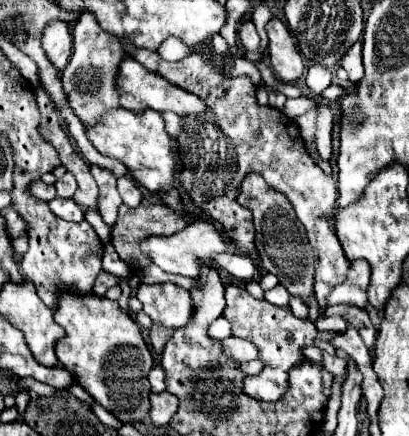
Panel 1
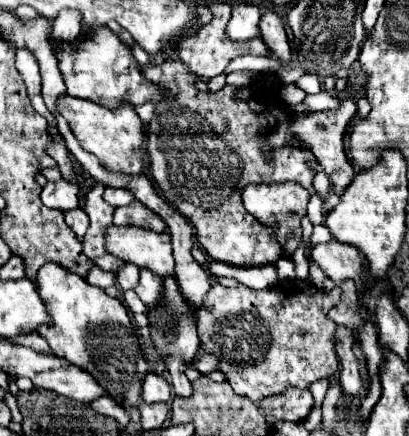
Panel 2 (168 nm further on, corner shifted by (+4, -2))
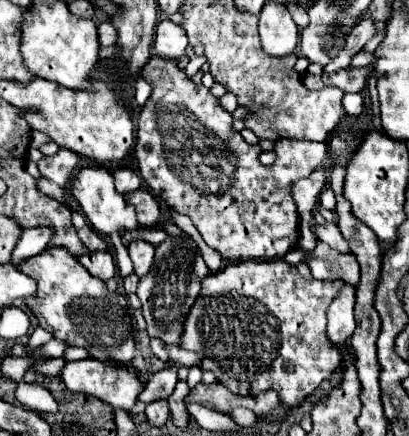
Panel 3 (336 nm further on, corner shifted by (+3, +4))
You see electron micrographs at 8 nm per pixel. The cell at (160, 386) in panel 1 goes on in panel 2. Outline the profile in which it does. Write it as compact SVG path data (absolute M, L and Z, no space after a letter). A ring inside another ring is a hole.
M151 372L143 380L143 394L141 394L141 398L147 404L169 402L169 398L171 398L171 386L167 384L167 380L163 376L157 376L157 374Z

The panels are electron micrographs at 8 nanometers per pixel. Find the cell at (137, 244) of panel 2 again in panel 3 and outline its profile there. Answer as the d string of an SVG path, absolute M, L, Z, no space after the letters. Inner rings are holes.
M82 168L72 182L72 194L80 202L80 208L86 214L86 218L92 222L94 230L98 230L100 234L112 236L112 234L142 230L142 226L136 220L134 206L126 204L124 196L114 190L112 174L106 168Z

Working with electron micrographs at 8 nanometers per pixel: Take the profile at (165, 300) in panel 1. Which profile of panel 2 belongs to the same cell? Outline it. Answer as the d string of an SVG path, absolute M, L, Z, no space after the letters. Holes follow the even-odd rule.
M139 268L141 270L141 278L139 284L135 286L137 296L147 304L147 306L155 306L163 294L163 284L161 278L153 272L149 272L147 268Z

